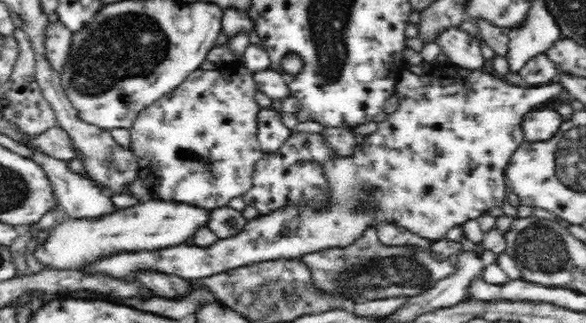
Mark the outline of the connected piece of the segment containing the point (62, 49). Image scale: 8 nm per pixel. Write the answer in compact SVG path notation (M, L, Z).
M58 20L48 25L44 32L46 59L51 64L50 69L60 73L70 60L73 33Z

